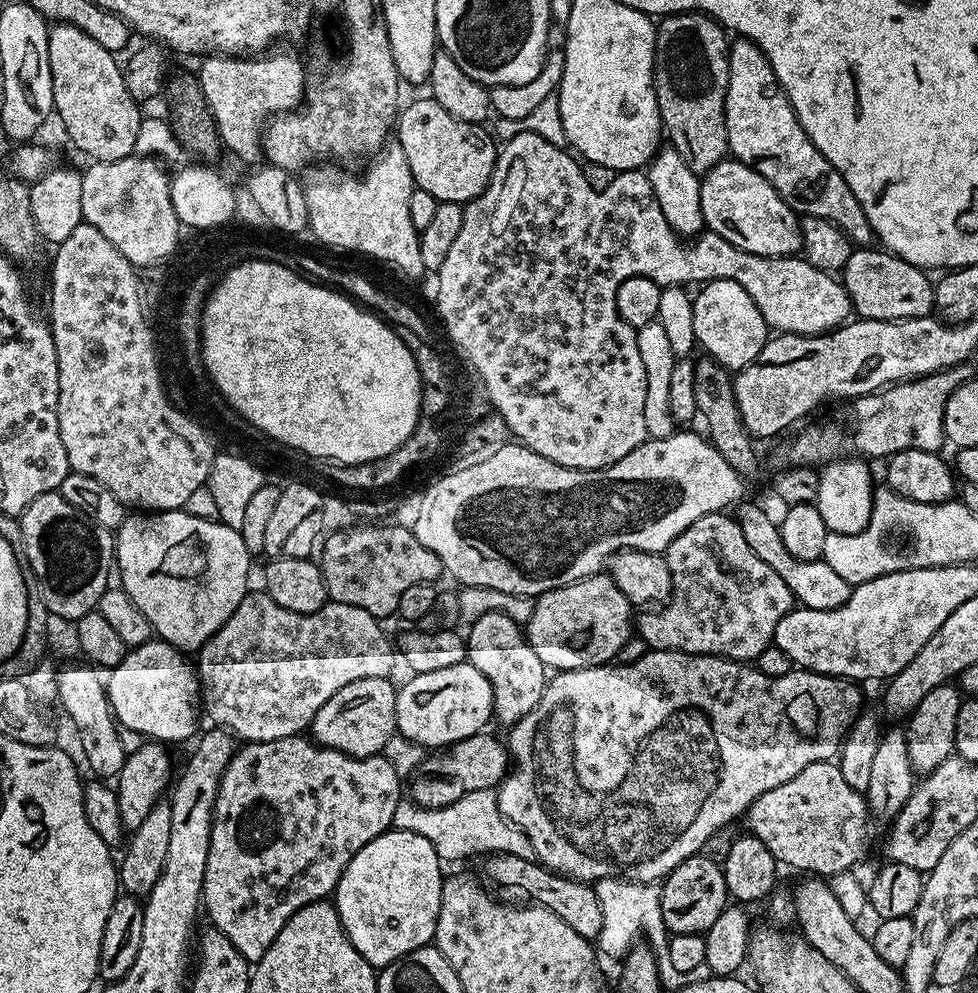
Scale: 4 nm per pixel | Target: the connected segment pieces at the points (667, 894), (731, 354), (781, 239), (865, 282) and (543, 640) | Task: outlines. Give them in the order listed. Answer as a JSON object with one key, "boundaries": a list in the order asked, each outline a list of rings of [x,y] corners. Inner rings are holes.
{"boundaries":[[[[705,854],[686,858],[670,875],[665,876],[661,888],[661,910],[664,931],[669,934],[698,934],[703,936],[714,926],[718,914],[729,907],[724,869],[719,859],[711,860]]],[[[710,280],[695,293],[692,301],[694,310],[694,334],[696,343],[709,357],[724,369],[739,370],[750,366],[770,338],[768,323],[762,318],[754,298],[746,294],[738,282],[729,280]]],[[[722,159],[710,171],[703,173],[700,181],[700,202],[705,229],[726,238],[726,242],[738,246],[738,250],[746,250],[759,256],[795,256],[801,251],[800,220],[797,213],[781,198],[778,190],[774,190],[770,181],[738,159]]],[[[856,246],[850,258],[846,258],[842,283],[852,303],[852,311],[859,319],[913,320],[933,311],[934,284],[931,279],[928,281],[928,276],[925,269],[915,268],[893,252],[876,246]]],[[[597,574],[535,597],[532,613],[526,625],[526,639],[534,654],[538,654],[545,669],[573,672],[579,668],[597,668],[611,663],[617,657],[615,655],[627,642],[630,634],[632,635],[633,618],[632,605],[618,590],[612,578],[606,574]]]]}

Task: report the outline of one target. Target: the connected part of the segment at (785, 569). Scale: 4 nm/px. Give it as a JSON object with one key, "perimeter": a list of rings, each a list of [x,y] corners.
{"perimeter":[[[741,501],[736,510],[736,519],[743,530],[750,550],[766,562],[768,566],[790,587],[793,599],[801,606],[814,610],[837,609],[849,600],[853,587],[844,578],[839,577],[830,565],[822,558],[819,560],[795,559],[783,545],[780,527],[777,521],[768,516],[767,512],[752,502]]]}

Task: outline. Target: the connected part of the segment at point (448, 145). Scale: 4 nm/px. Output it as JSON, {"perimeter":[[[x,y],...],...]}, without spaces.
{"perimeter":[[[431,98],[406,104],[399,109],[394,136],[406,154],[413,185],[426,190],[426,194],[434,194],[437,202],[445,204],[463,206],[479,196],[496,169],[498,144],[490,132],[488,137],[487,127],[462,122],[454,118],[454,114],[446,114]]]}

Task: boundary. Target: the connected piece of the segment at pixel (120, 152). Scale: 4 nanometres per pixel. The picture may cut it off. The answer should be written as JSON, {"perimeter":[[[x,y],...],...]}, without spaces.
{"perimeter":[[[53,23],[48,30],[48,49],[54,82],[52,107],[55,115],[60,115],[64,132],[72,139],[73,146],[85,152],[92,162],[118,162],[133,155],[142,111],[130,90],[126,90],[117,57],[73,24]]]}

